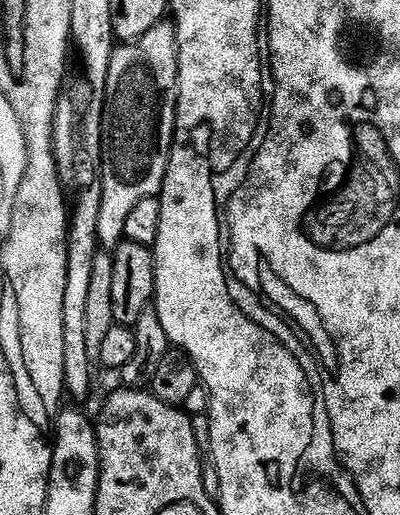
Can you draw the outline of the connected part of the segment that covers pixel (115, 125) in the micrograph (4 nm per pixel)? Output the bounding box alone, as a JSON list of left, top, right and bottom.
[97,20,179,248]

